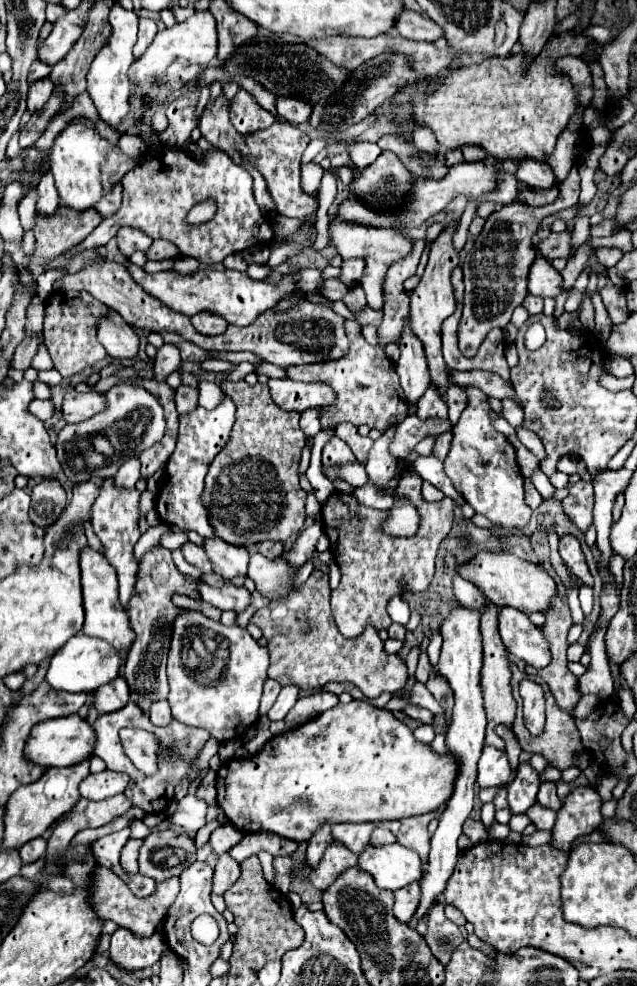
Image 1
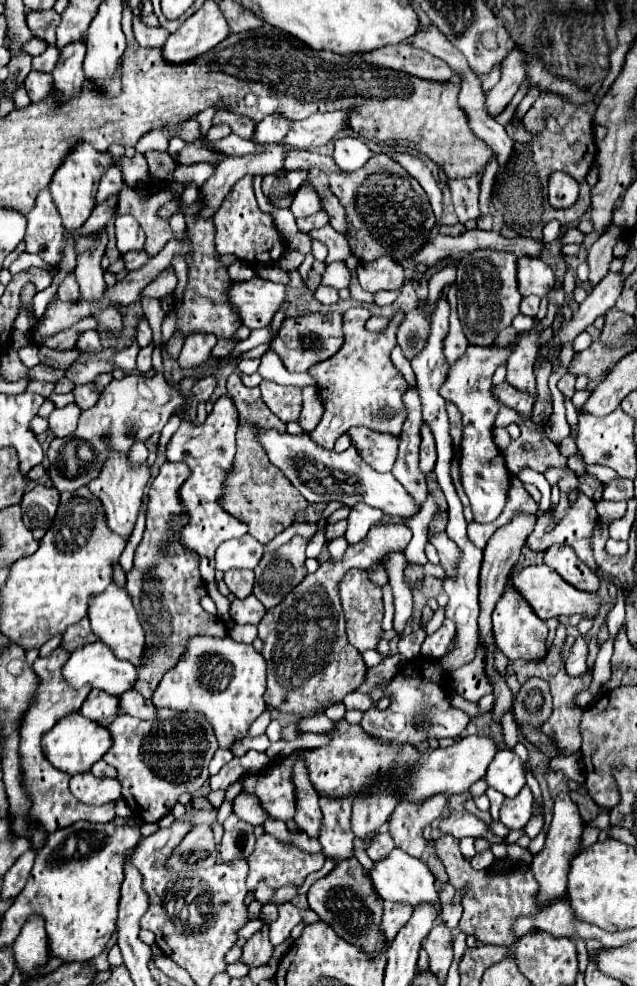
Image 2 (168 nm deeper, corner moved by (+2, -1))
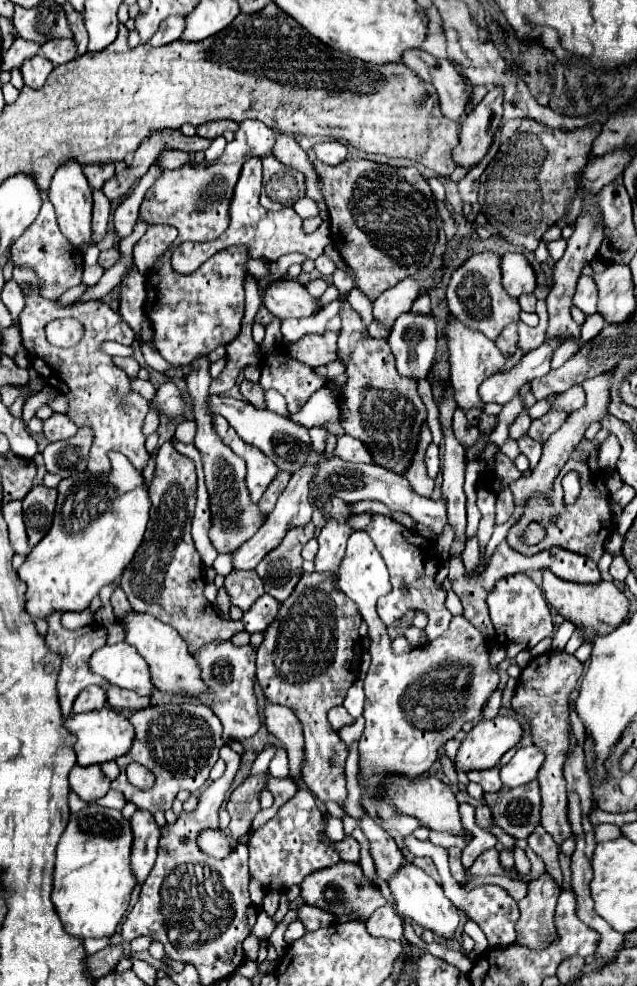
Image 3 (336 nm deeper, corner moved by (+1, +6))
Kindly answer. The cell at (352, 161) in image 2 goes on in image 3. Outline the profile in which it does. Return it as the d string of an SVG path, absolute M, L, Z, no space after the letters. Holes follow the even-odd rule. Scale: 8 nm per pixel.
M330 140L330 142L316 144L314 150L316 150L318 160L324 162L324 164L330 164L330 166L336 166L342 160L348 158L348 148L342 142L338 142L338 140Z

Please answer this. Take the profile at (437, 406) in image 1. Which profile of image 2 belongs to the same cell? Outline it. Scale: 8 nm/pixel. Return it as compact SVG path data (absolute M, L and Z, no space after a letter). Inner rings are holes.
M423 425L421 429L421 471L427 475L433 471L433 463L437 459L437 453L435 453L435 443L433 443L433 435L429 431L429 427Z

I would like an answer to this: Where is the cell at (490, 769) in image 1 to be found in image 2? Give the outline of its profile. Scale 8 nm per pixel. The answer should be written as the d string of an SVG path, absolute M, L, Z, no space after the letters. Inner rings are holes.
M503 749L491 761L485 781L505 797L515 797L525 785L525 763L509 749Z

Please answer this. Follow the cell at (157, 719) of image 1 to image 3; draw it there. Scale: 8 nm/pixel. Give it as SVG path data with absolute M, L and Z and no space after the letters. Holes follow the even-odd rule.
M110 686L106 690L108 694L108 704L110 708L114 710L130 710L130 712L136 712L136 710L142 710L142 708L148 708L152 702L146 700L146 696L138 696L136 692L130 692L130 690L122 690L118 686Z

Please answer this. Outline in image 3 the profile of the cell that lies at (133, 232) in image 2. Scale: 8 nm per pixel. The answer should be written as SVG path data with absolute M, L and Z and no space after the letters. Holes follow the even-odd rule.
M164 148L164 150L162 150L162 154L158 156L158 160L150 166L150 170L148 170L148 172L142 176L142 180L134 186L132 194L126 196L126 198L120 202L120 206L116 208L116 212L114 212L114 228L116 228L116 234L118 234L120 240L132 234L132 228L134 228L134 224L136 224L136 220L138 220L140 204L142 204L142 200L144 200L144 194L146 194L146 190L152 186L152 180L150 180L150 178L162 176L162 174L160 174L160 172L162 172L162 168L160 168L160 158L162 158L168 150L170 150L170 148Z

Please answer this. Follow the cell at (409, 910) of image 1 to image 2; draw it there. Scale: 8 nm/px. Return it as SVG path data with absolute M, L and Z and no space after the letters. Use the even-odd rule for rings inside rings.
M385 903L385 911L383 911L383 919L381 919L381 935L387 941L393 941L395 935L399 933L399 929L409 921L413 909L405 907L401 903Z

